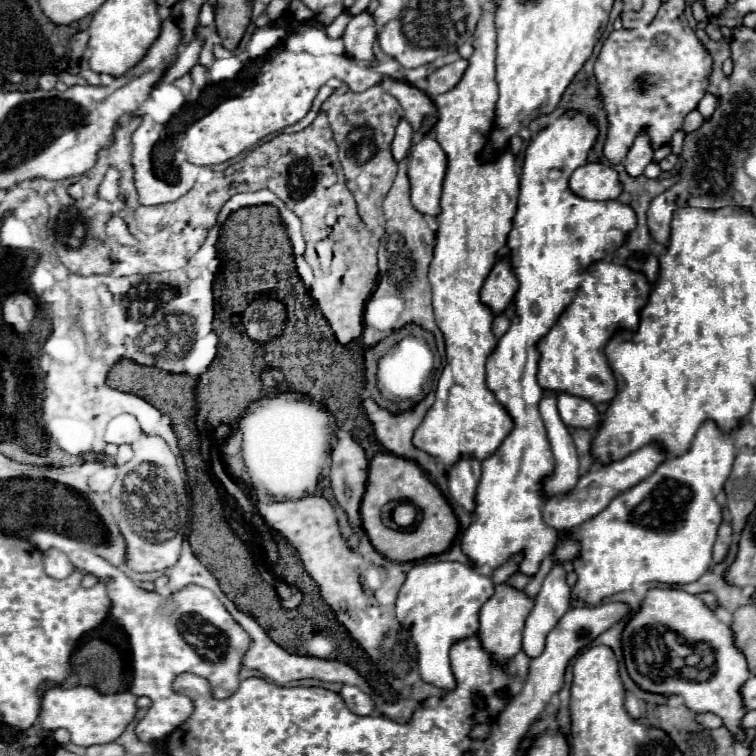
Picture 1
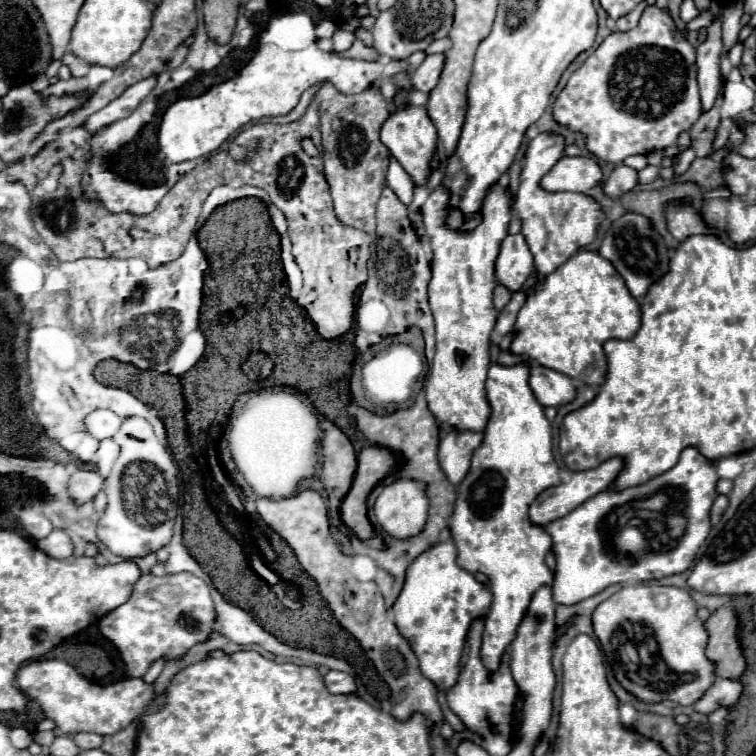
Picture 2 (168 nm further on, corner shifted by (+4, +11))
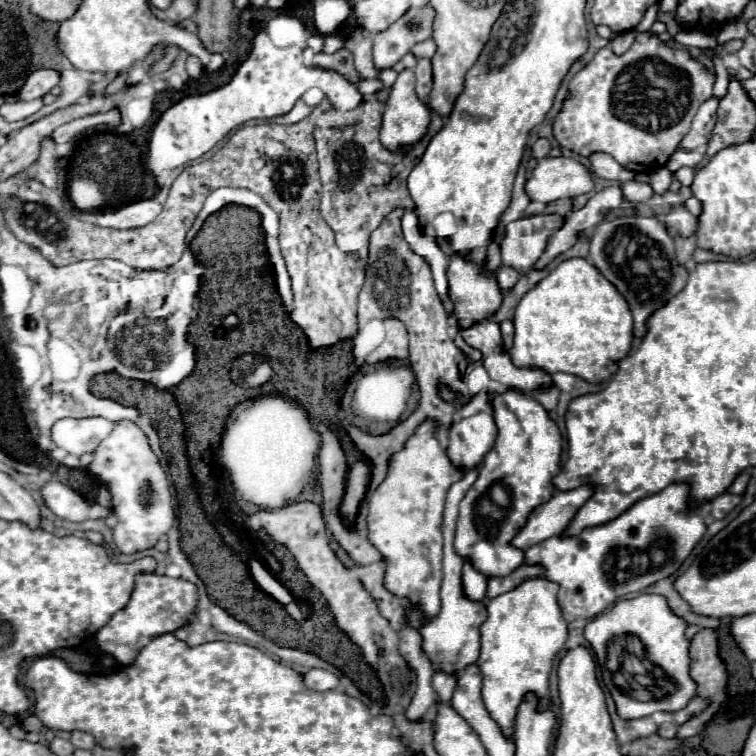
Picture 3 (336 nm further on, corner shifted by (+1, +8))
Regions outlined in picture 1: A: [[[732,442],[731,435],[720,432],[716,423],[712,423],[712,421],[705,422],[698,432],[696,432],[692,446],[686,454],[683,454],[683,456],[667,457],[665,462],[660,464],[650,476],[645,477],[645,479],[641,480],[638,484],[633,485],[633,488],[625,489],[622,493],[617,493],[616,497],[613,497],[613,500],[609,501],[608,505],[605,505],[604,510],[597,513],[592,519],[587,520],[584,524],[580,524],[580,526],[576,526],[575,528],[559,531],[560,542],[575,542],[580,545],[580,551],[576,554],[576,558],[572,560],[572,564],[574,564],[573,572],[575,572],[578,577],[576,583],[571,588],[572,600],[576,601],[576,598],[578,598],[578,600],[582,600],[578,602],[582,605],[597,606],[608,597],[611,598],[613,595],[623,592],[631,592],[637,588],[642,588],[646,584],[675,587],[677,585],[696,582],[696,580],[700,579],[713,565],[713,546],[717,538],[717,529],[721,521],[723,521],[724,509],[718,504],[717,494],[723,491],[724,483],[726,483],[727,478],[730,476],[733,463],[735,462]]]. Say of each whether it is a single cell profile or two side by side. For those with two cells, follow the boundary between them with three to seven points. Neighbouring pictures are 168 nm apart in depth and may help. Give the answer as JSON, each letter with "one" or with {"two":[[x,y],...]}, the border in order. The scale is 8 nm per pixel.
{"A":"one"}

